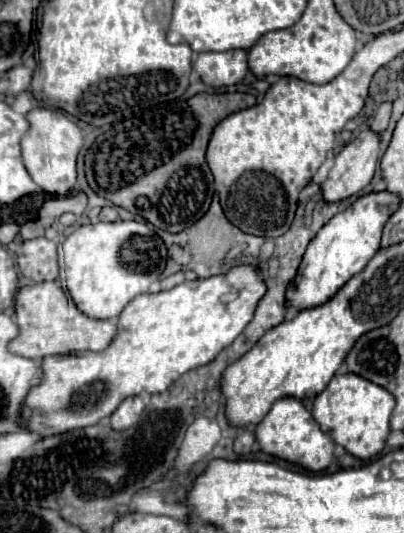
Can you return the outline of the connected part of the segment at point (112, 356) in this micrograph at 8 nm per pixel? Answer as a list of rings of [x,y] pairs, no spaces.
[[[243,265],[233,267],[225,275],[183,281],[181,285],[169,291],[137,295],[119,313],[117,337],[105,351],[69,353],[61,357],[45,357],[45,361],[41,361],[43,381],[41,385],[29,389],[29,397],[25,397],[25,417],[29,417],[29,425],[25,425],[27,431],[37,433],[43,439],[63,435],[71,429],[99,423],[103,417],[109,417],[123,399],[131,395],[163,393],[183,373],[211,363],[221,349],[229,347],[235,341],[235,337],[245,329],[245,325],[253,319],[255,307],[263,293],[265,283],[261,281],[259,273],[251,265]]]

